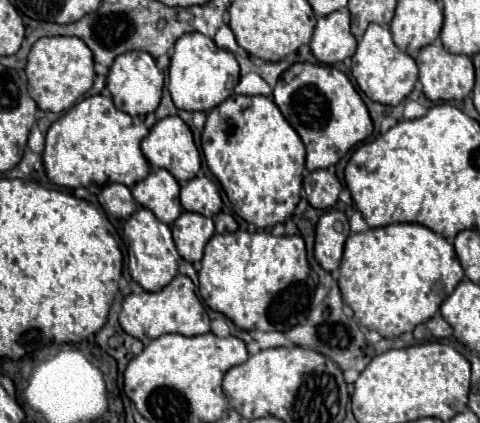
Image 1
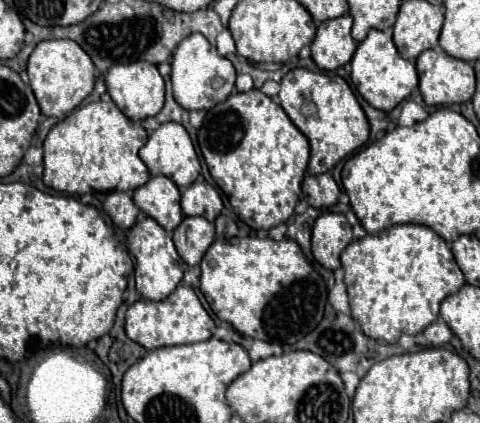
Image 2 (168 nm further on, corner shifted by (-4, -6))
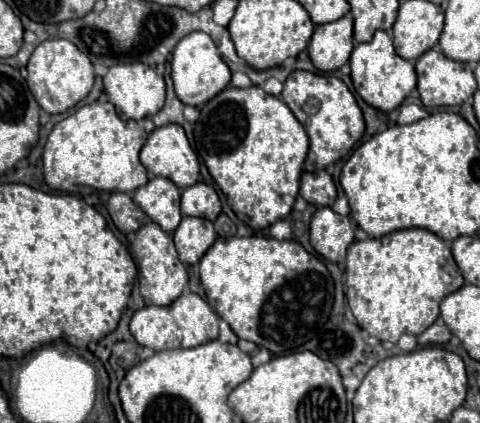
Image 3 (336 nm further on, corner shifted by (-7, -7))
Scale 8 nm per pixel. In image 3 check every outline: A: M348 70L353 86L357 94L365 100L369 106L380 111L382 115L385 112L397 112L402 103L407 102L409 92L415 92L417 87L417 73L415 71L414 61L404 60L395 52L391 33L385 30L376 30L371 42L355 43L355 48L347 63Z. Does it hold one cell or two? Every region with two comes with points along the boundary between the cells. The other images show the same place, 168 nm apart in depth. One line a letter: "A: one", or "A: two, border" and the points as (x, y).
A: one

